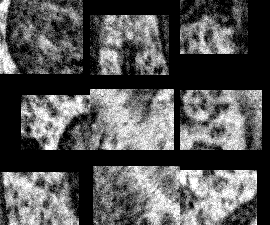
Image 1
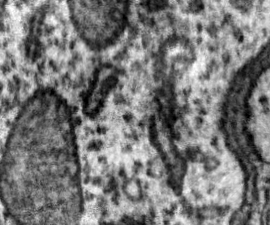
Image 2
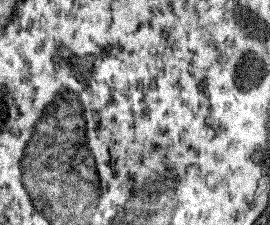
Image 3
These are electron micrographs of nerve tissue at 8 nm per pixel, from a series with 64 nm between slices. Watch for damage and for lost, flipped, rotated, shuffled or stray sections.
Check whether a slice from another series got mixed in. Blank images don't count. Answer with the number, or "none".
none

